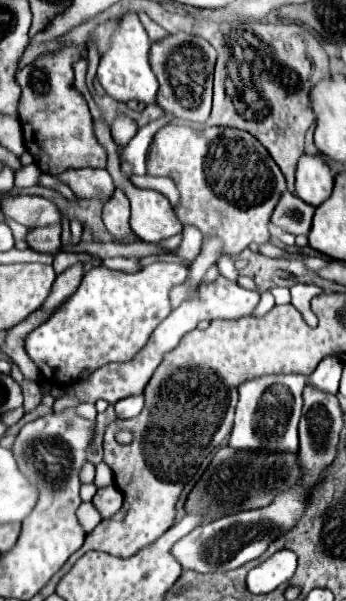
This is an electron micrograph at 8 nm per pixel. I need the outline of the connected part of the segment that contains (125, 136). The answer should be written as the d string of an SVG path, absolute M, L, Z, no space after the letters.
M120 114L114 120L114 124L112 124L112 138L114 138L114 142L120 144L120 146L126 146L134 138L134 134L136 134L136 126L134 126L132 118Z

